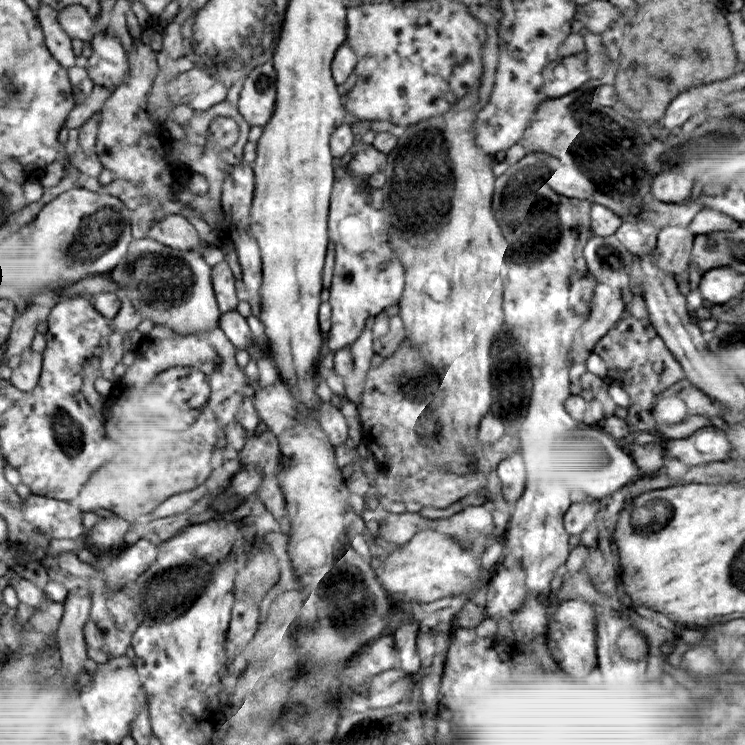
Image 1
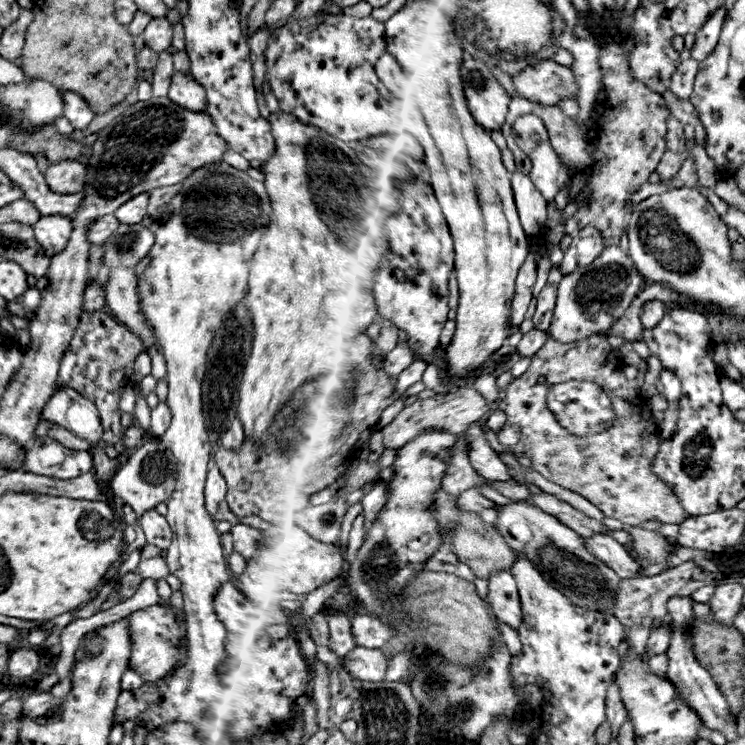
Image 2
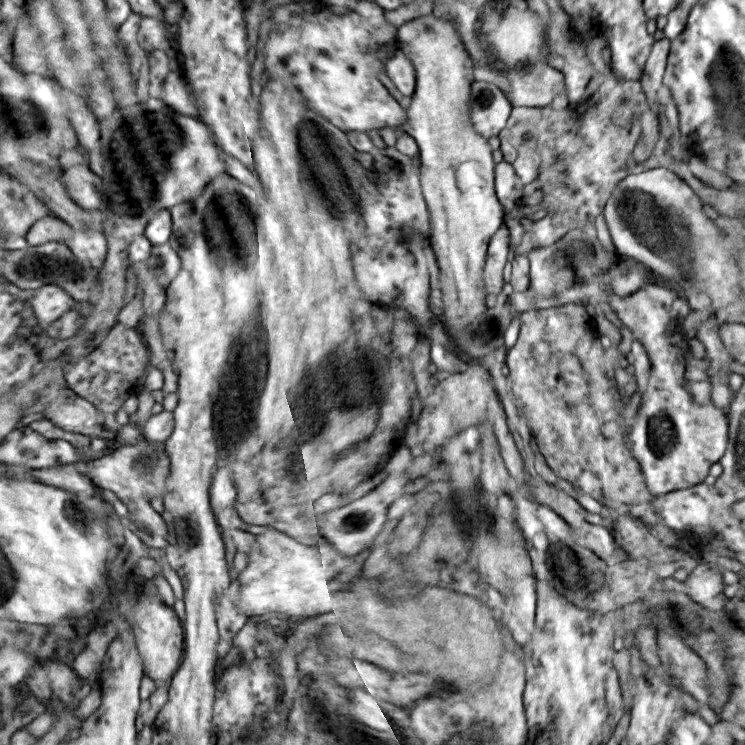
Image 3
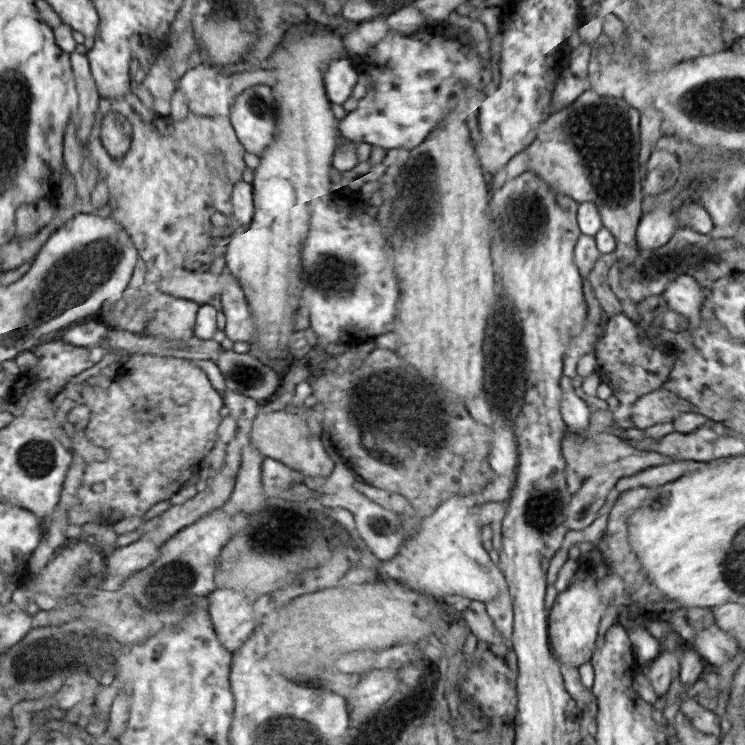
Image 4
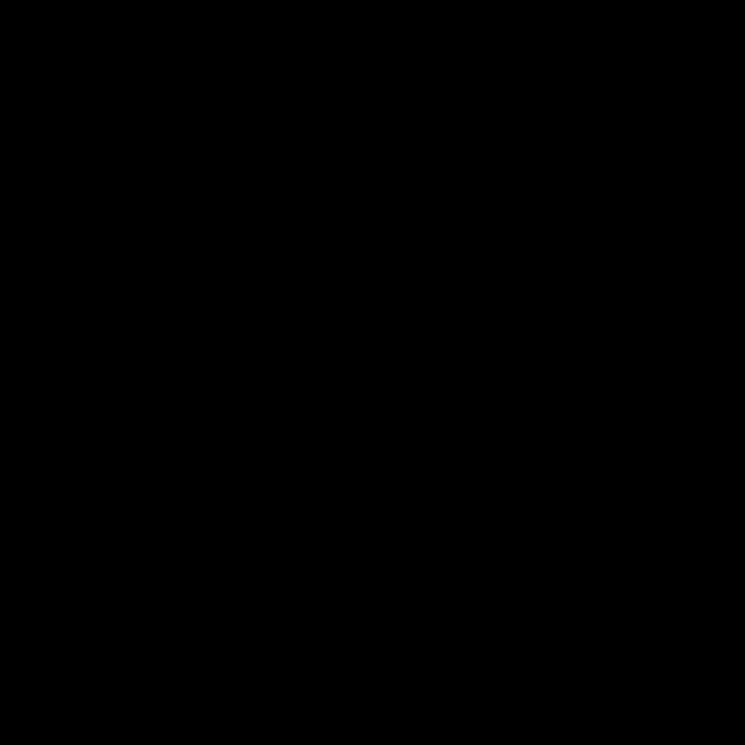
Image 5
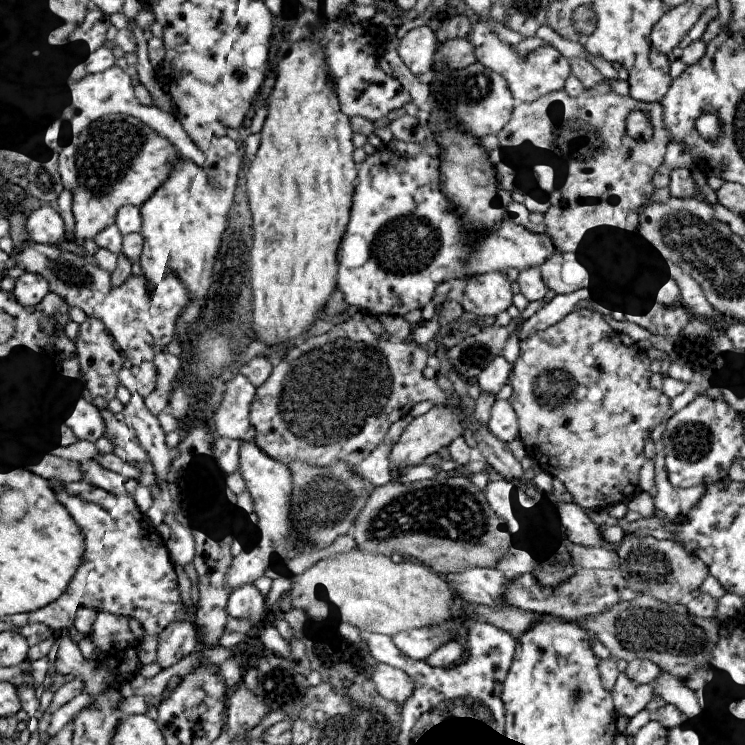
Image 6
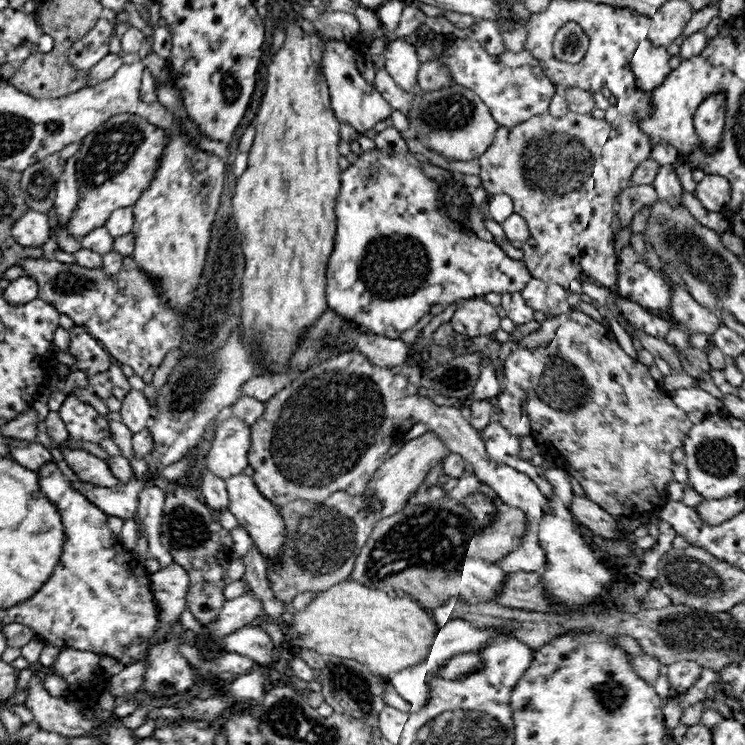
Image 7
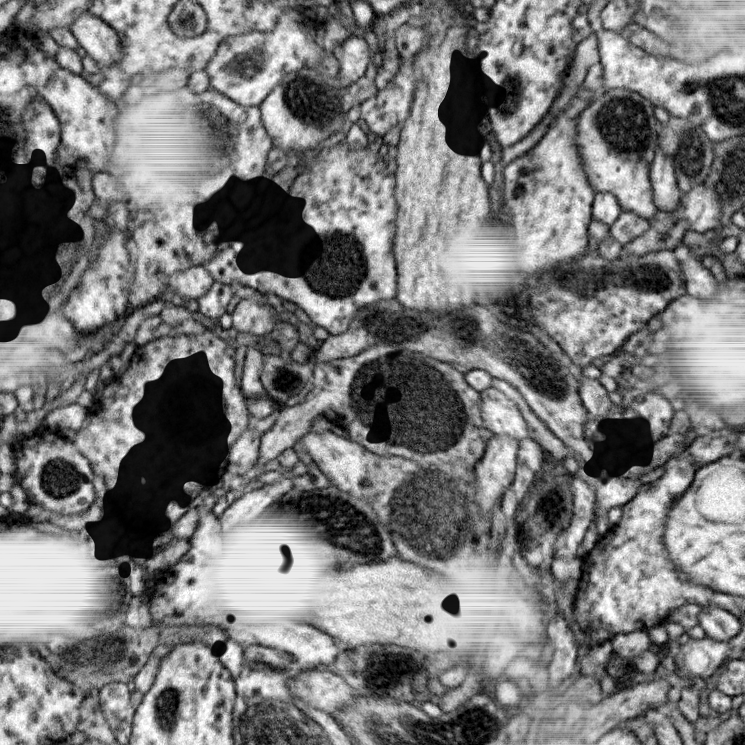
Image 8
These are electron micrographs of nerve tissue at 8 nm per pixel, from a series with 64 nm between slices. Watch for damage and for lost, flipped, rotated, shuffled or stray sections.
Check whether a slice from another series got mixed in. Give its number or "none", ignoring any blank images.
none

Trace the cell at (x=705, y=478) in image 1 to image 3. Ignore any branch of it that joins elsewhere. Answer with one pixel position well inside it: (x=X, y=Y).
(x=66, y=478)

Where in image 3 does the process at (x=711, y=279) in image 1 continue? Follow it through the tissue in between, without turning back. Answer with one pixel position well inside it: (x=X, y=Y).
(x=50, y=305)

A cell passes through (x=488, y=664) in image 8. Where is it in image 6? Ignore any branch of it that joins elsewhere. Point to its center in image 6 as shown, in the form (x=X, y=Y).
(x=246, y=602)

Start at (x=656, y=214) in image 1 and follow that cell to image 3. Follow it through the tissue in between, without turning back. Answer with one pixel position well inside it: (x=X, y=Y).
(x=44, y=183)

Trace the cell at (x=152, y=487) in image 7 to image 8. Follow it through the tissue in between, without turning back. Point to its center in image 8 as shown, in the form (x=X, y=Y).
(x=583, y=500)

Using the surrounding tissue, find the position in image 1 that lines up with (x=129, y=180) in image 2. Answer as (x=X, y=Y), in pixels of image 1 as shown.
(x=611, y=190)

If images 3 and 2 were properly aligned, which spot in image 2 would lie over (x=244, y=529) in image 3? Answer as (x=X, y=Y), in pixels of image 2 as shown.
(x=236, y=522)

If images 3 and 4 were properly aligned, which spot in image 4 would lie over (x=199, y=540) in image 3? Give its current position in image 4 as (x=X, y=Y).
(x=528, y=517)

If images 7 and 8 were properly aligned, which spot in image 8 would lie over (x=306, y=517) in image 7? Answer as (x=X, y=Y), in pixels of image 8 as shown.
(x=443, y=484)

